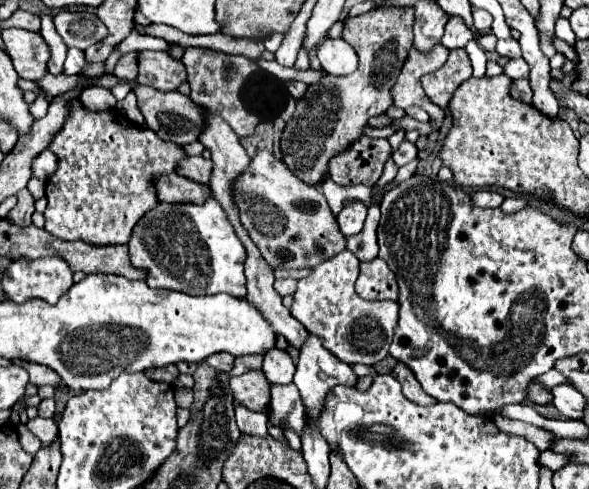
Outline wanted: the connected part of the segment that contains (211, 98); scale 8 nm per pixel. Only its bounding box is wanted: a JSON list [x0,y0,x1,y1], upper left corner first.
[183,47,259,137]

